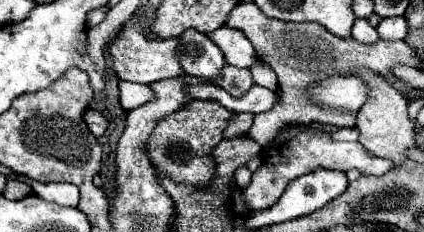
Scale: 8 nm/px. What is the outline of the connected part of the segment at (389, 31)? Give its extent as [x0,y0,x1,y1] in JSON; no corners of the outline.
[376,17,408,41]

